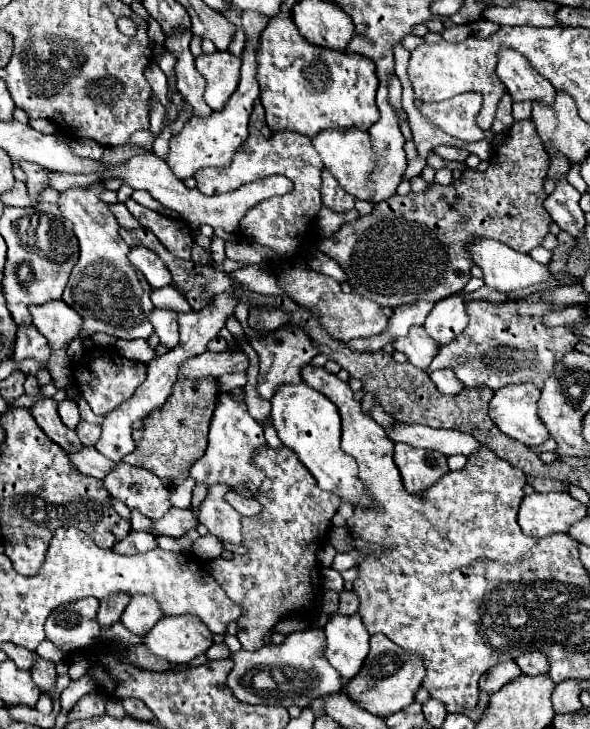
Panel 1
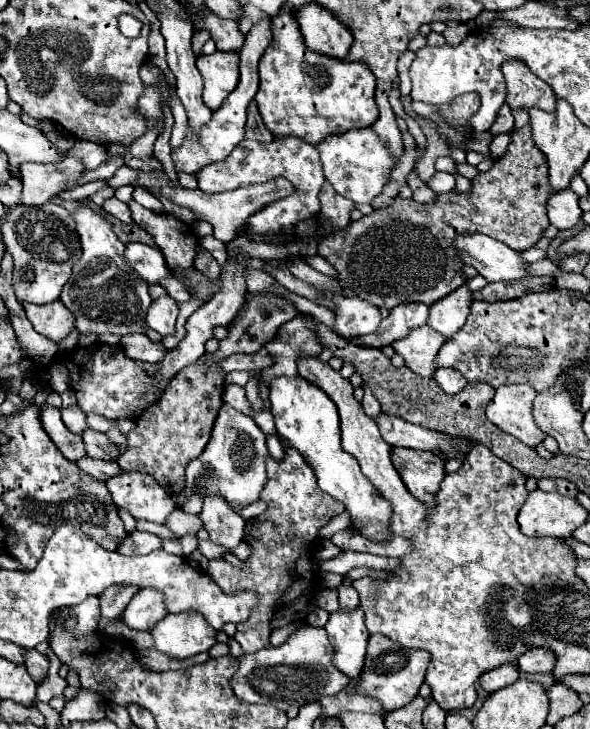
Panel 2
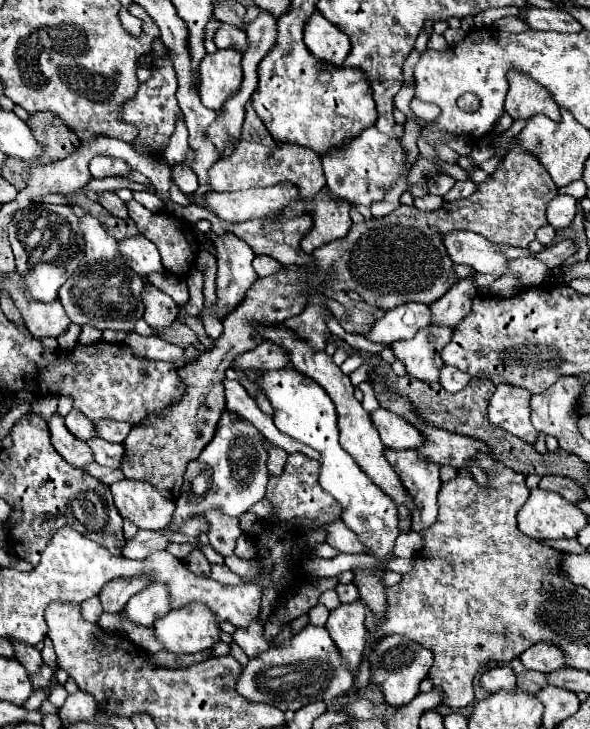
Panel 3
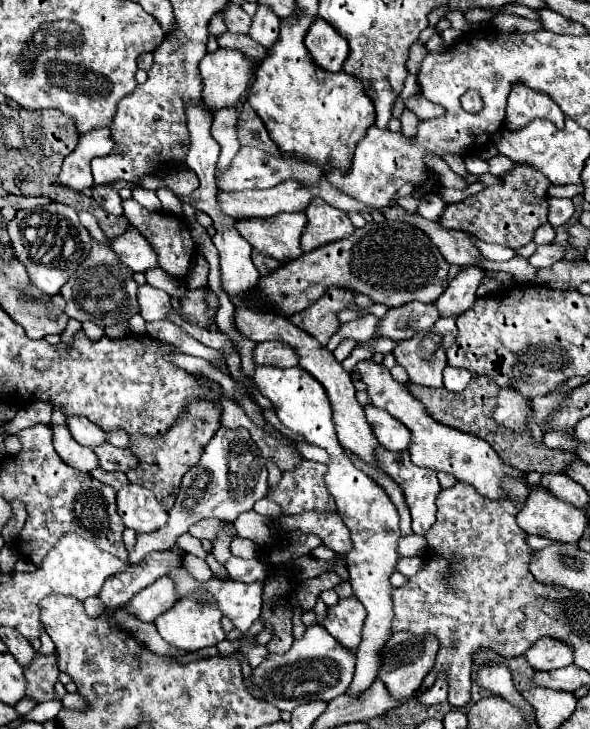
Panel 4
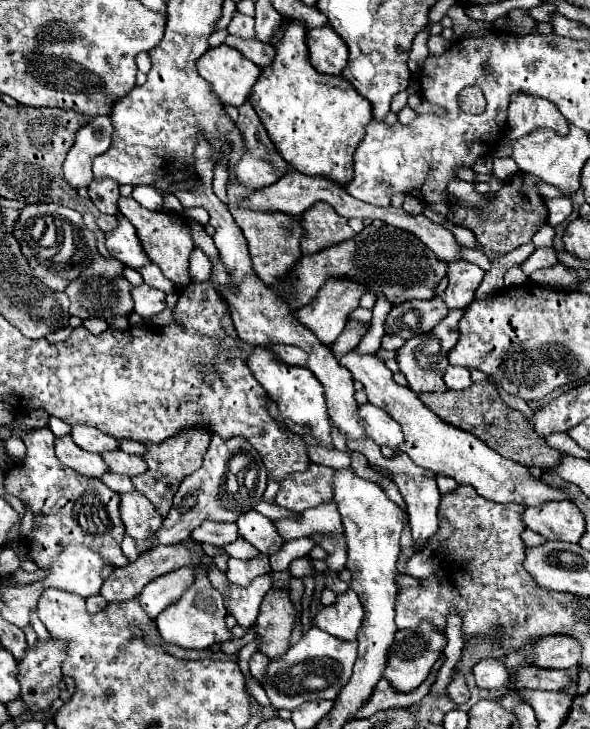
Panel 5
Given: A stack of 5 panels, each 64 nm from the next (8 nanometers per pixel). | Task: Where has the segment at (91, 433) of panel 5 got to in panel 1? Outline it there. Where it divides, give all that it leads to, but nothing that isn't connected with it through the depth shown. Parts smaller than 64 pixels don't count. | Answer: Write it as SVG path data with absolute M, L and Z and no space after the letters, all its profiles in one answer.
M72 400L60 402L60 404L58 404L58 414L60 414L62 422L64 422L68 428L76 428L78 422L80 422L78 406L76 406L76 402L72 402Z

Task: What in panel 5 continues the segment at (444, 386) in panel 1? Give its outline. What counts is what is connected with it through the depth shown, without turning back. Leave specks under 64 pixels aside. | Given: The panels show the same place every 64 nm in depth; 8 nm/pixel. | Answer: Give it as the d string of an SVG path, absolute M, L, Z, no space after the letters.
M448 366L446 374L444 374L444 382L446 382L448 390L466 390L472 384L470 372L462 366Z

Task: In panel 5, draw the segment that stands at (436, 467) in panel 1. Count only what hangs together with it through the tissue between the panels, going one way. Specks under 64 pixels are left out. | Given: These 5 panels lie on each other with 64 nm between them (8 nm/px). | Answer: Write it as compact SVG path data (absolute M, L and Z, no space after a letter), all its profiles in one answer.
M366 440L366 442L348 442L348 448L350 450L358 450L358 452L364 452L364 456L368 458L368 462L372 466L378 466L382 470L386 470L390 474L390 478L396 482L396 486L400 488L400 494L404 498L404 502L408 504L408 522L410 522L410 528L412 528L412 538L414 540L428 540L434 536L436 528L438 528L438 516L436 516L436 510L438 510L438 502L440 502L440 490L436 486L436 476L434 472L430 470L424 470L424 468L418 468L410 456L406 452L396 452L394 456L386 458L382 456L380 452L380 446L374 444L372 440Z

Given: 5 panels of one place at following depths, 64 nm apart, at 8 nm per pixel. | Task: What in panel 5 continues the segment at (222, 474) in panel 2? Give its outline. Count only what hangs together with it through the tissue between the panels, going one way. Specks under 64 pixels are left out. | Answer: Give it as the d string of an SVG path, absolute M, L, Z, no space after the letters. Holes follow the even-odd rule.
M218 434L212 436L212 442L204 454L202 468L182 480L180 490L174 496L174 506L170 514L164 518L162 528L156 534L152 534L150 546L178 544L180 540L190 536L190 530L198 528L208 518L216 522L236 522L240 514L252 510L262 500L266 490L266 466L260 454L242 436L236 436L236 450L230 450L226 442L228 440L222 440ZM232 456L250 456L250 462L234 474L232 468L228 468Z

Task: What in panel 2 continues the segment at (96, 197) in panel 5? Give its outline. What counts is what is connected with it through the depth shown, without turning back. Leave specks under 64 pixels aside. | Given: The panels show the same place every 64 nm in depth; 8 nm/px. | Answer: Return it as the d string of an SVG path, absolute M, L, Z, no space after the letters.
M110 198L110 200L106 200L106 202L102 204L102 208L104 208L108 214L112 214L114 218L118 218L120 222L124 222L124 224L130 224L130 222L132 222L132 216L130 216L130 210L128 210L128 206L126 206L124 202L116 200L116 198Z

